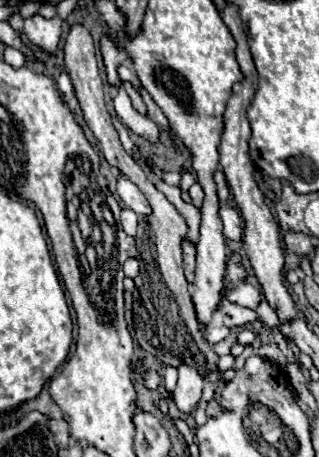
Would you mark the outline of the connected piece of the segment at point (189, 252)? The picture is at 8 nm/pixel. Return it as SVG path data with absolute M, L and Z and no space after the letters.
M182 241L182 259L184 259L184 271L186 271L186 279L192 283L192 275L194 275L194 263L196 263L196 245L192 245L190 241Z

